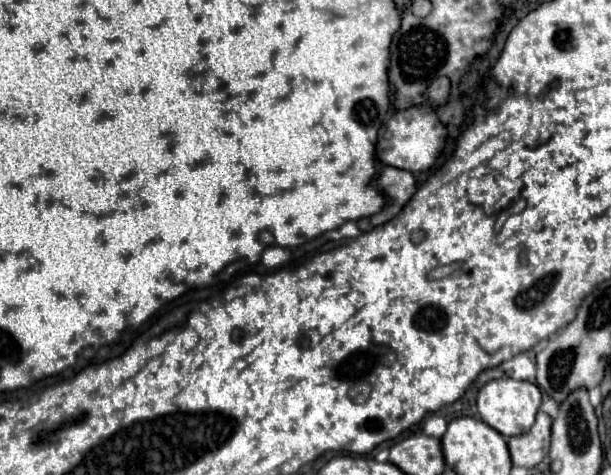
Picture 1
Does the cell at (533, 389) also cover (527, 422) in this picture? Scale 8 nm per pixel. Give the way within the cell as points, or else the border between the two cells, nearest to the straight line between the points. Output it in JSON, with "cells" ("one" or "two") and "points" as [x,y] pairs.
{"cells":"one","points":[[536,403]]}

